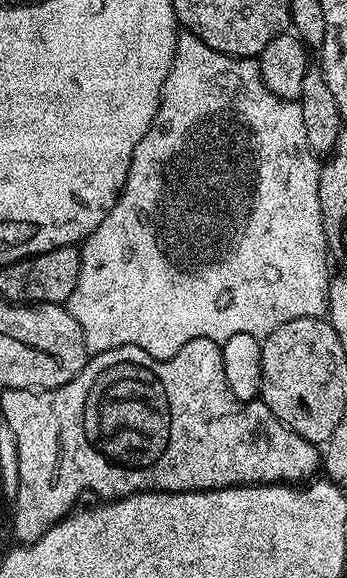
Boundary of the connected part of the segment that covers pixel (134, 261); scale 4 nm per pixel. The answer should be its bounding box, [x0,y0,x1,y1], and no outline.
[66,31,330,360]

